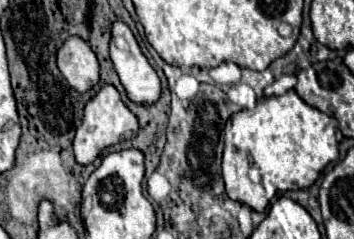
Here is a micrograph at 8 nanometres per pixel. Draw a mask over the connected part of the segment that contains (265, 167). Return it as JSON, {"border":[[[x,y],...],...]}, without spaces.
{"border":[[[294,90],[282,96],[264,96],[252,110],[232,114],[226,124],[226,144],[222,158],[222,178],[226,194],[264,212],[278,192],[308,188],[320,172],[338,158],[338,122],[298,98]]]}

